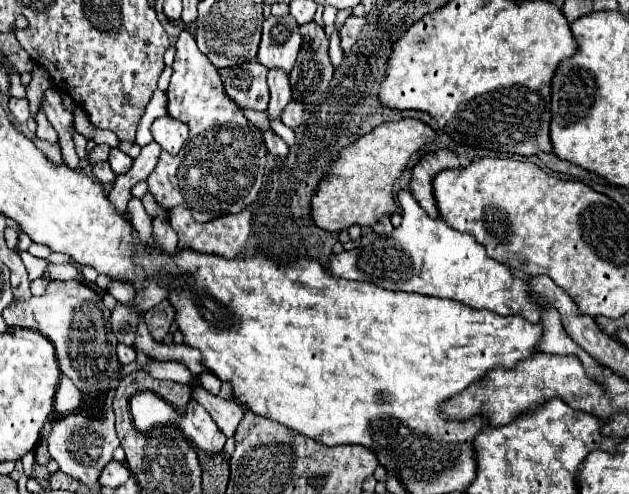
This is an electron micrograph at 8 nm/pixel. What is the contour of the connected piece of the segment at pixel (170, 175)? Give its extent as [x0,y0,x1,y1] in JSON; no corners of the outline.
[148,31,266,223]

